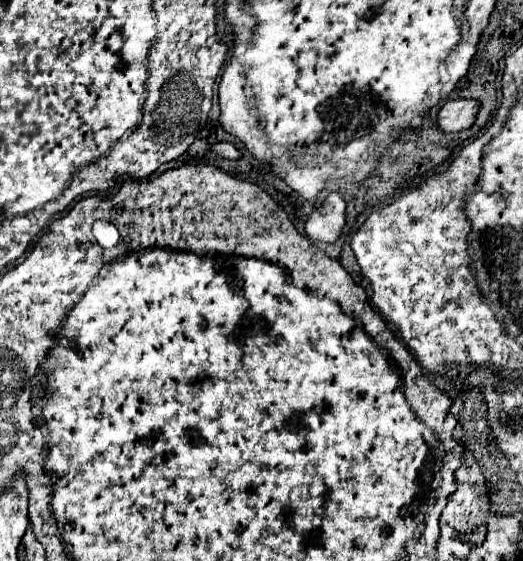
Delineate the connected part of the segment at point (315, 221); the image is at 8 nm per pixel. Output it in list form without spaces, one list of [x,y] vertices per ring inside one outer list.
[[[331,192],[325,204],[307,218],[305,222],[307,236],[313,242],[335,244],[345,226],[345,208],[347,208],[345,200],[337,192]]]

